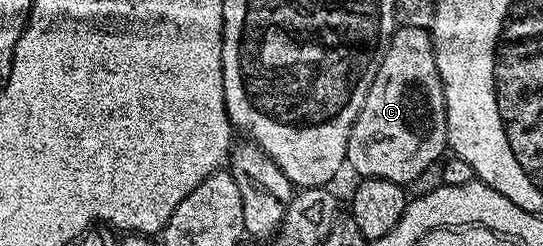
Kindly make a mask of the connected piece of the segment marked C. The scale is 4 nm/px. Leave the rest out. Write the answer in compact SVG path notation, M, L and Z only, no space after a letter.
M400 26L392 34L362 112L350 128L347 165L361 179L381 178L409 184L432 165L435 167L448 149L448 110L444 106L444 82L438 72L432 35L422 28Z

